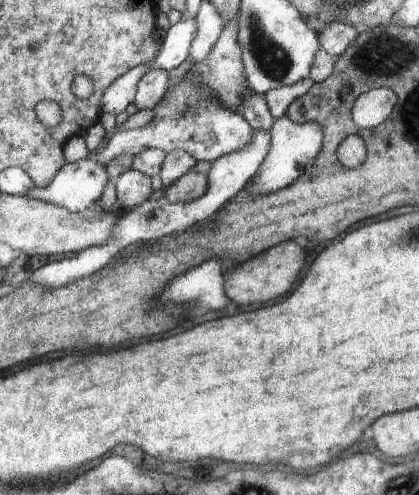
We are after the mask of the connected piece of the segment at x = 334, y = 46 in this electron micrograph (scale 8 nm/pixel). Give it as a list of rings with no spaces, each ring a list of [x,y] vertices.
[[[330,22],[317,33],[317,40],[320,48],[337,58],[357,38],[358,33],[358,28],[348,24]]]

